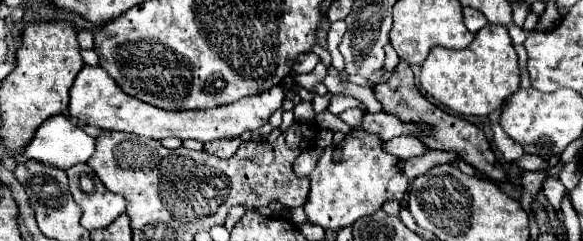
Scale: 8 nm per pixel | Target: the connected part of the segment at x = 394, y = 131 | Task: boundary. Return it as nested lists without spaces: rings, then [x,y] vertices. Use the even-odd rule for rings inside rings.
[[[366,113],[364,121],[362,121],[362,129],[368,133],[374,133],[378,137],[382,137],[382,141],[388,141],[396,135],[416,135],[420,131],[418,125],[410,125],[410,123],[402,123],[398,117],[388,115],[388,113]]]

